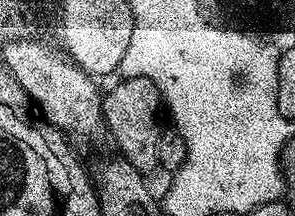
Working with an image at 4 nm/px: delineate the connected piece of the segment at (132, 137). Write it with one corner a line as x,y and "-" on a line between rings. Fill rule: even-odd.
122,78
115,88
105,89
102,97
102,123
105,131
110,131
114,144
119,148
121,159
127,160
143,174
157,173
158,143
164,131
161,116
164,105
158,88
148,82
148,78

